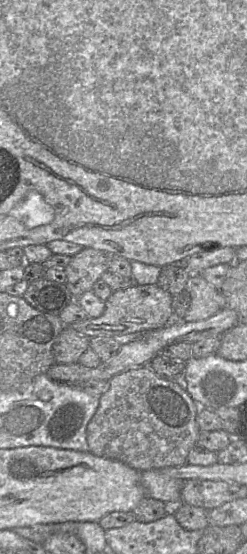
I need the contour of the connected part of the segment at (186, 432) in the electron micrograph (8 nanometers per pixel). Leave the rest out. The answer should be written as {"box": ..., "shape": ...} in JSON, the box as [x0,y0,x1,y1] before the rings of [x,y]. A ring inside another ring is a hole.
{"box":[86,364,201,471],"shape":[[[148,364],[129,368],[112,377],[108,390],[99,398],[99,406],[86,430],[89,451],[121,461],[138,471],[184,465],[201,433],[197,422],[200,408],[180,379],[162,378]]]}

